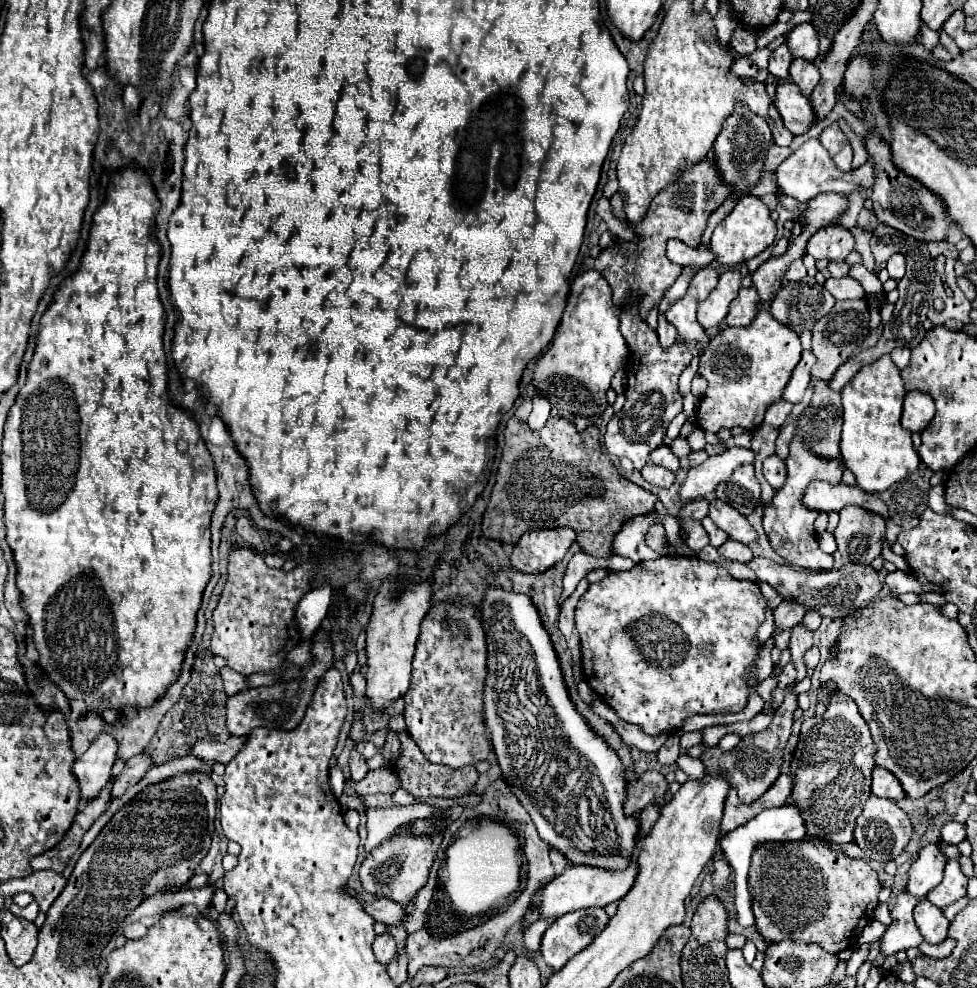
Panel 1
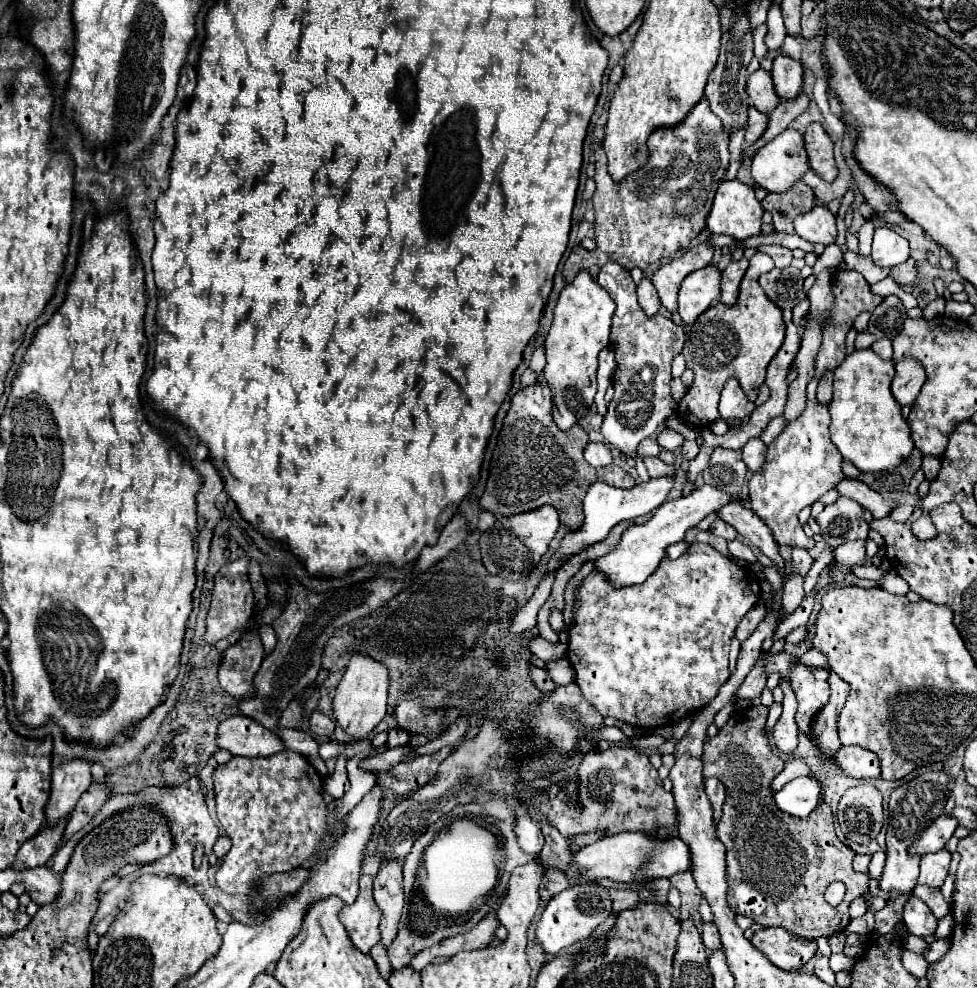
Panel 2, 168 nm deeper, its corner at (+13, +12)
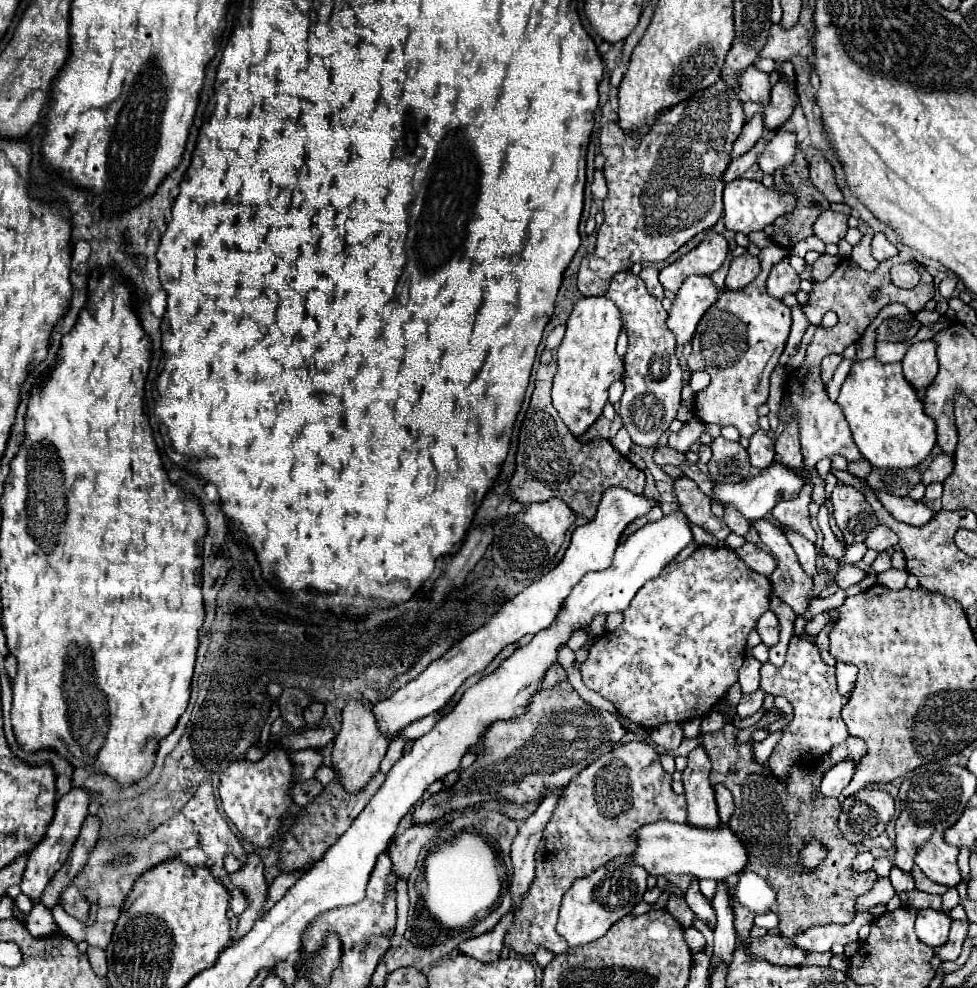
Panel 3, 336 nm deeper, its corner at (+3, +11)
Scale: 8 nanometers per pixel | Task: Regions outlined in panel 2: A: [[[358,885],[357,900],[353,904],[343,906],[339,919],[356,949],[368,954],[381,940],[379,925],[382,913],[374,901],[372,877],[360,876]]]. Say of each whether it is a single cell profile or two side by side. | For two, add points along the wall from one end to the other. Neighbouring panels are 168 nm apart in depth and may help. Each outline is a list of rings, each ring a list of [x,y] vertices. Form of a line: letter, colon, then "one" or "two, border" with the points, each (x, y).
A: one

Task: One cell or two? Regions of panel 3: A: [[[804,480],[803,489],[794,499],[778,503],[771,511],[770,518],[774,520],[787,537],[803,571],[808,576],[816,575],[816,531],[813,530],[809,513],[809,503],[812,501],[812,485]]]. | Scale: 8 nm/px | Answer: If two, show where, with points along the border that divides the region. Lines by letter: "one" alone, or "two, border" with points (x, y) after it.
A: two, border (782, 527), (790, 526), (814, 542)

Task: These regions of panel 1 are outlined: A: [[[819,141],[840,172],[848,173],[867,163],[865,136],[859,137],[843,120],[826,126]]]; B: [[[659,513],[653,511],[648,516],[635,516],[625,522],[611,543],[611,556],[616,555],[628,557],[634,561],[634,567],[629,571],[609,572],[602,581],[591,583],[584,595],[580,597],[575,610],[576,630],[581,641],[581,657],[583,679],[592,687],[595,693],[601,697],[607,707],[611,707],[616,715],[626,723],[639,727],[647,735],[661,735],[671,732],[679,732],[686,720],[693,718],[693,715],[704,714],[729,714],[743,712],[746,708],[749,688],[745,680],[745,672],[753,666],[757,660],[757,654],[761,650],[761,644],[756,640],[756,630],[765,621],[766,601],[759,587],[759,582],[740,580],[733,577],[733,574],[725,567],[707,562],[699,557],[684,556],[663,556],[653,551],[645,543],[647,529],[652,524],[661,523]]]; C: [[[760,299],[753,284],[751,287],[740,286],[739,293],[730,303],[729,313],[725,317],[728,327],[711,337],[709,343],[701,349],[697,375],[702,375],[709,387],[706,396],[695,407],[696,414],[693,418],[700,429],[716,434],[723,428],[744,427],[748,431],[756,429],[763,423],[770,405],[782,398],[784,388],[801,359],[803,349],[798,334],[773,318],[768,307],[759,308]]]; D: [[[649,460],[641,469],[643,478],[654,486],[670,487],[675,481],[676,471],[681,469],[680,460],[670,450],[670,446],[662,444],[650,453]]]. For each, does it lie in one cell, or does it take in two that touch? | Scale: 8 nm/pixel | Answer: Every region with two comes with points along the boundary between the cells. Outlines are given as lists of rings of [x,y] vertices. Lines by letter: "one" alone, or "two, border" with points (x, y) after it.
A: two, border (839, 122), (838, 126), (848, 139), (852, 150), (851, 166), (853, 169)
B: two, border (662, 556), (648, 560), (634, 564)
C: two, border (759, 308), (755, 317), (745, 326), (728, 326)
D: two, border (649, 461), (664, 466), (675, 473)

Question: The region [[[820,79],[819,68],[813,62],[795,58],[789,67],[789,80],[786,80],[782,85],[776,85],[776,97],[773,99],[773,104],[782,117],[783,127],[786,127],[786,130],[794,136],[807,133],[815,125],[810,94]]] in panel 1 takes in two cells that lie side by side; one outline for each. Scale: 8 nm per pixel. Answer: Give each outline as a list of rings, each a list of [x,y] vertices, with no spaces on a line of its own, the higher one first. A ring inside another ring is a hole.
[[[795,58],[789,67],[789,80],[798,86],[802,95],[810,98],[812,90],[818,85],[821,75],[819,68],[806,59]]]
[[[786,80],[782,85],[776,85],[773,104],[782,117],[783,127],[786,127],[792,135],[807,133],[815,125],[810,98],[802,95],[798,86],[791,83],[791,80]]]

